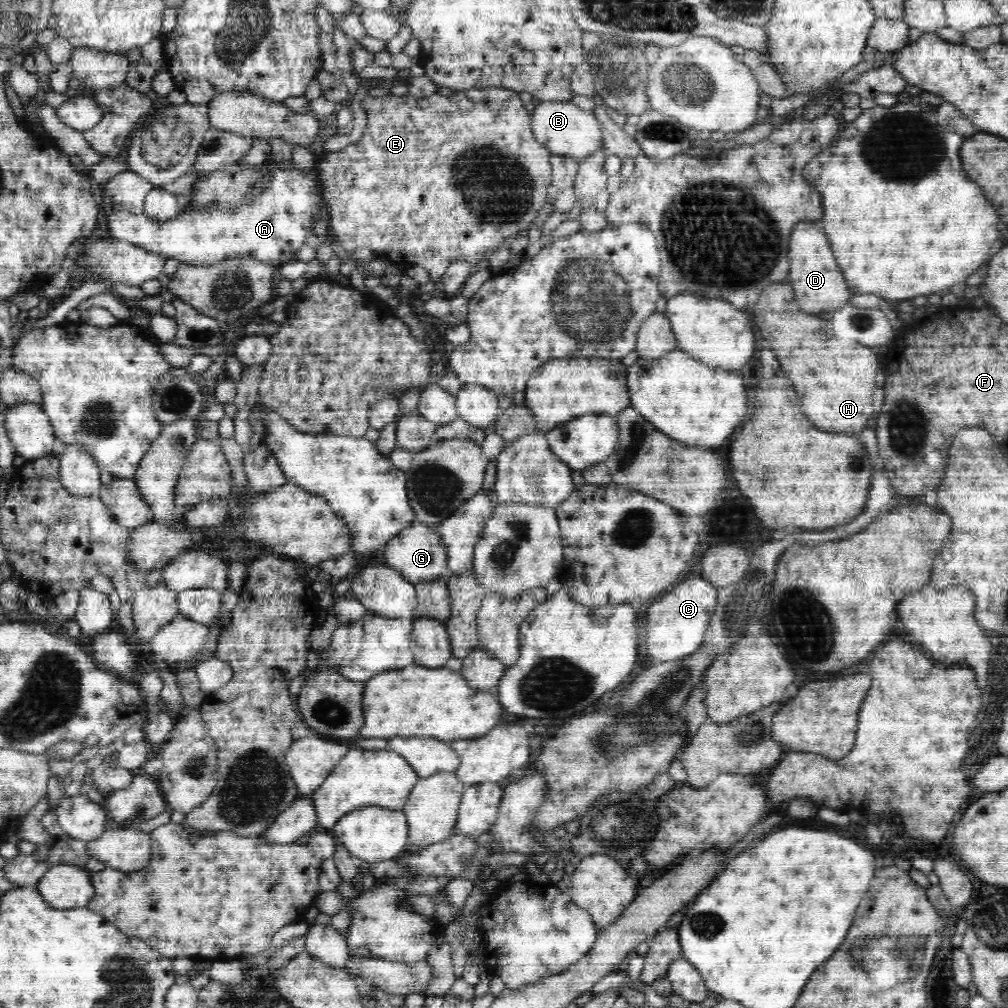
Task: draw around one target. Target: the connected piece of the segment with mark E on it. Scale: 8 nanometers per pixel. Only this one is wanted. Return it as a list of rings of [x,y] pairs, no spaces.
[[[468,88],[456,91],[451,96],[443,96],[438,92],[424,98],[414,98],[410,95],[391,96],[384,95],[382,98],[364,96],[361,107],[367,115],[367,124],[361,139],[356,144],[338,150],[335,153],[323,154],[316,161],[316,178],[318,180],[318,194],[321,204],[326,205],[330,214],[330,233],[351,257],[351,253],[358,248],[370,248],[380,258],[395,263],[400,269],[406,270],[421,266],[429,272],[429,278],[435,283],[442,280],[444,272],[448,270],[448,264],[457,255],[470,261],[472,268],[477,269],[484,265],[486,252],[498,248],[508,238],[515,238],[525,233],[533,226],[534,218],[538,212],[546,206],[548,197],[552,192],[552,167],[550,151],[535,139],[531,129],[531,113],[524,107],[516,91],[507,88]]]

